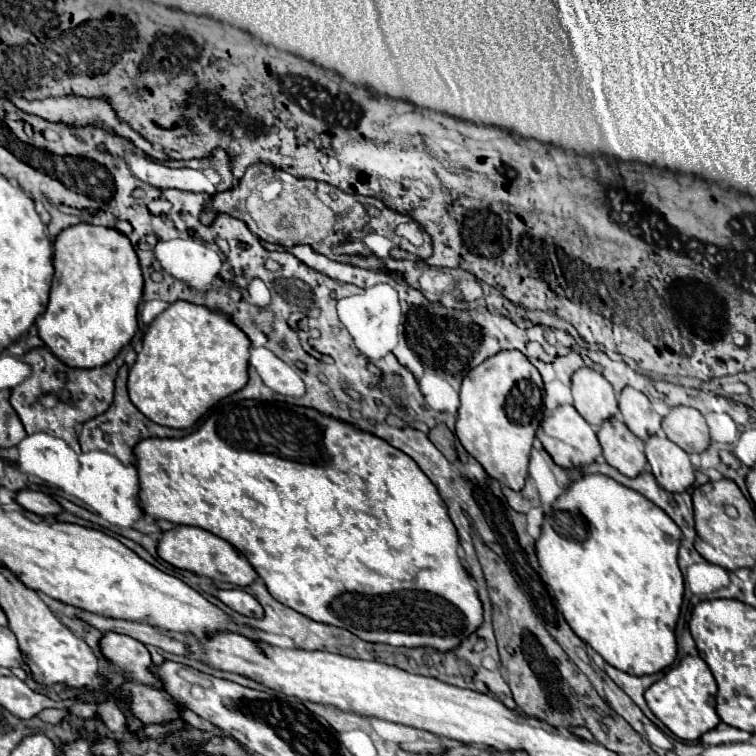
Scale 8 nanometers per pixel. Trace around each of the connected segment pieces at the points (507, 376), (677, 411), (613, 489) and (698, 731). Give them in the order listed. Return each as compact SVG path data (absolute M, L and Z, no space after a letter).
M500 350L472 368L462 380L456 436L466 452L484 466L488 476L502 486L522 490L542 412L542 378L536 366L520 350Z
M674 406L662 420L664 434L684 452L704 452L710 446L710 434L704 416L690 406Z
M582 474L578 480L572 480L570 486L558 496L558 500L552 504L552 510L544 516L542 524L542 534L536 540L536 555L540 562L540 577L548 590L552 592L556 600L556 608L561 614L564 614L564 620L570 624L574 634L590 644L608 664L614 668L634 674L634 676L644 676L644 674L656 674L660 670L666 670L674 660L676 660L676 636L674 636L674 626L680 614L680 604L684 596L684 576L678 568L678 546L680 546L682 532L674 524L674 520L658 508L654 502L644 498L640 492L626 488L612 480L610 476L604 474Z
M684 656L678 666L670 668L660 680L656 680L646 692L644 698L652 714L680 740L696 742L708 730L714 730L720 724L716 714L716 680L700 656Z

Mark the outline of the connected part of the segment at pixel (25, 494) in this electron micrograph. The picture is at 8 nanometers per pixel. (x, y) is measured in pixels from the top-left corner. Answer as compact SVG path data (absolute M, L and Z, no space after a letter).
M22 490L16 494L16 502L26 508L28 512L34 512L38 516L56 516L62 512L62 506L50 498L44 492L38 490Z

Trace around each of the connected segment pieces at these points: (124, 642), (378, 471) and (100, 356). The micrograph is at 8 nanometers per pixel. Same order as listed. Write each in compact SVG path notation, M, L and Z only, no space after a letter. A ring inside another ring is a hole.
M108 632L102 642L102 652L104 656L120 666L126 674L130 674L134 680L148 684L148 686L156 686L156 678L150 674L150 652L146 650L146 646L130 636L124 634L116 634L116 632Z
M242 400L220 404L210 412L208 420L192 434L184 438L146 438L136 444L136 468L140 476L140 504L146 514L156 520L168 520L174 524L188 524L204 528L240 550L248 562L254 566L258 576L264 580L268 592L284 606L308 616L314 622L350 630L364 642L390 644L404 648L436 648L438 652L456 650L466 636L476 632L482 624L482 602L478 592L466 574L458 558L458 532L448 516L446 504L440 498L436 486L430 478L418 468L418 464L404 454L402 450L390 446L386 440L364 432L352 424L340 422L332 416L326 416L314 408L290 406L284 402L258 402ZM448 606L458 606L462 610L462 620L448 616Z
M94 224L68 226L54 240L54 280L46 312L36 318L38 336L72 368L104 366L136 334L142 286L138 256L122 232Z

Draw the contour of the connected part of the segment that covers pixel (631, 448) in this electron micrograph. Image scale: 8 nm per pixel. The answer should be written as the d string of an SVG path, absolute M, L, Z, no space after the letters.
M616 416L604 420L598 428L598 440L602 446L604 460L620 470L624 476L638 476L646 468L646 456L644 456L644 442L636 440L628 428L624 428L624 422Z

